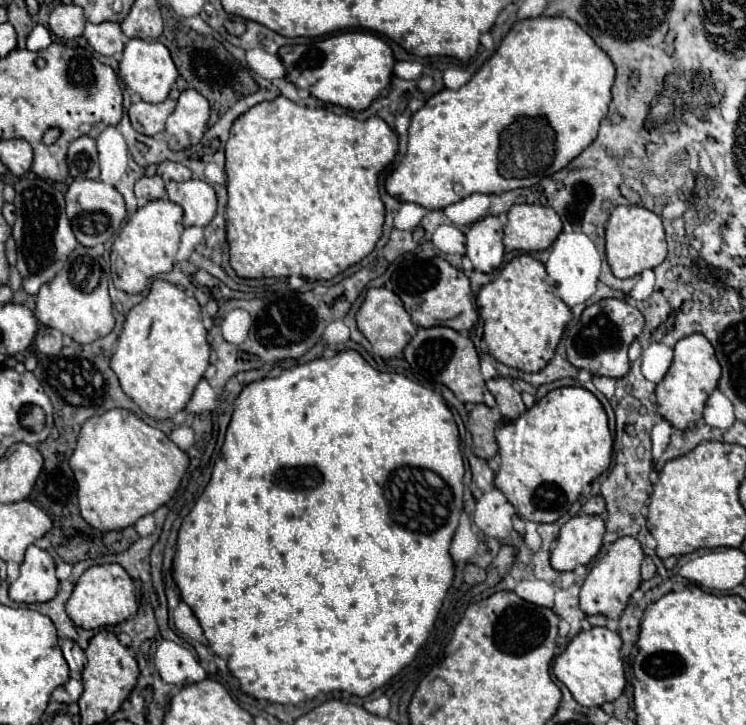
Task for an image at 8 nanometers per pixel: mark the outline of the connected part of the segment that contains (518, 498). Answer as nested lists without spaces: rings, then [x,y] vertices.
[[[567,386],[549,392],[531,410],[495,430],[501,466],[495,486],[523,520],[555,522],[579,498],[581,490],[611,464],[613,436],[601,402],[585,388]]]

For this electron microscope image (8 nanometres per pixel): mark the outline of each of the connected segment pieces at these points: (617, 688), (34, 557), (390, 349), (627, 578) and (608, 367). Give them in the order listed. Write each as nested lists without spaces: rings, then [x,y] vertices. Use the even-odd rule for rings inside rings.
[[[593,626],[589,630],[581,630],[565,648],[563,654],[559,654],[553,662],[553,674],[557,676],[557,680],[561,680],[569,692],[573,694],[573,698],[581,704],[581,706],[601,706],[605,702],[613,702],[615,698],[621,696],[623,688],[625,688],[625,672],[623,672],[623,662],[621,662],[621,638],[617,632],[611,632],[607,628],[601,626]]]
[[[29,546],[25,552],[25,560],[21,562],[21,576],[11,584],[9,598],[13,602],[47,602],[55,598],[59,580],[55,578],[55,562],[47,550],[37,546]],[[49,590],[49,598],[39,598],[37,594]]]
[[[369,288],[367,290],[365,300],[363,300],[361,308],[357,310],[357,328],[371,342],[373,354],[381,356],[385,360],[403,352],[403,348],[407,346],[411,336],[415,336],[415,332],[417,332],[417,326],[411,322],[411,316],[403,308],[401,298],[387,288]]]
[[[621,536],[617,538],[607,552],[597,560],[597,564],[591,568],[591,572],[585,578],[585,584],[579,594],[579,606],[585,614],[603,614],[607,618],[617,620],[621,612],[625,610],[633,590],[641,584],[639,576],[639,566],[643,562],[643,548],[637,538],[631,536]]]
[[[605,298],[597,304],[591,304],[583,310],[581,320],[575,324],[573,330],[567,332],[565,348],[567,348],[567,360],[579,368],[587,370],[591,374],[607,376],[607,378],[623,378],[629,372],[629,358],[627,350],[631,342],[637,338],[637,334],[643,330],[643,314],[629,306],[625,300],[617,298]]]

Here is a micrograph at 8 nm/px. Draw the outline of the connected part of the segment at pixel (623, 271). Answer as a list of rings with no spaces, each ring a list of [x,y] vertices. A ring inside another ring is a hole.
[[[617,206],[609,216],[605,230],[605,250],[607,262],[617,278],[631,278],[643,270],[657,268],[667,258],[665,230],[661,218],[641,206]]]

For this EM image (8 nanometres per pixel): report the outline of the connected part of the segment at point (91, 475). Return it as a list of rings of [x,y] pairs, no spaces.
[[[113,408],[81,426],[69,466],[77,480],[79,510],[85,522],[97,530],[123,530],[171,500],[189,466],[189,456],[133,412]]]

